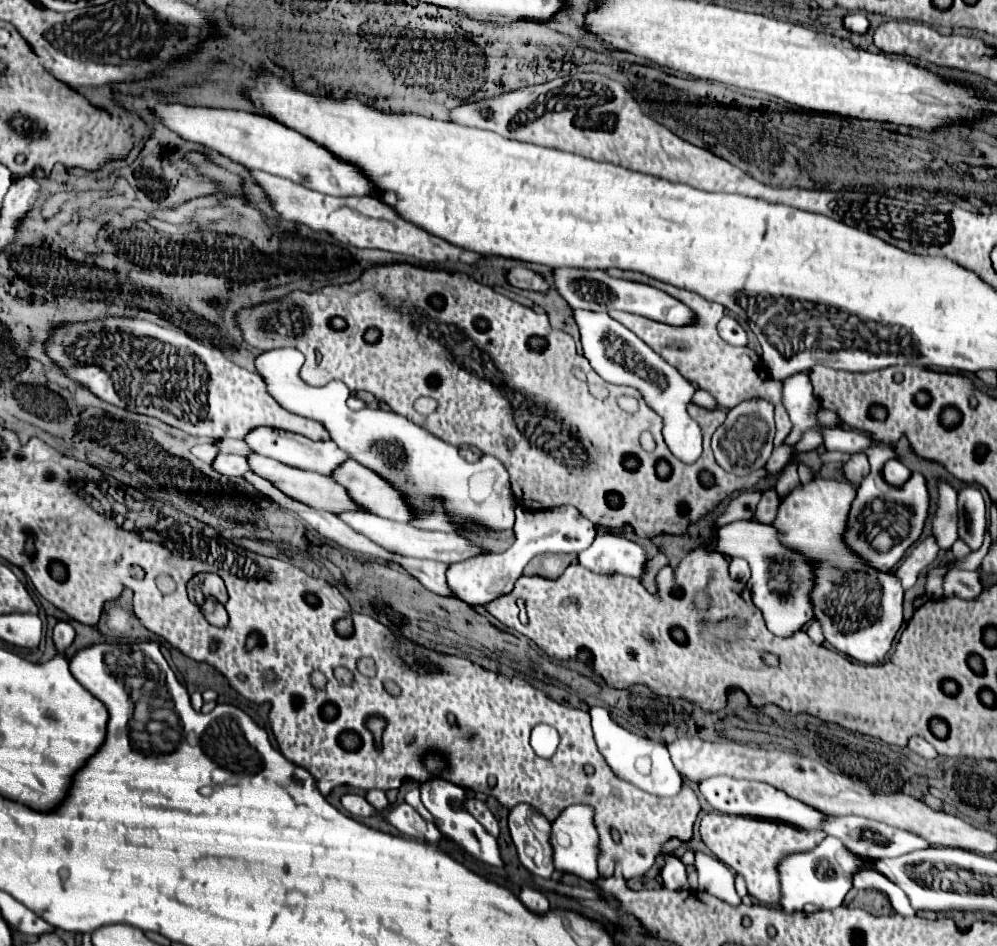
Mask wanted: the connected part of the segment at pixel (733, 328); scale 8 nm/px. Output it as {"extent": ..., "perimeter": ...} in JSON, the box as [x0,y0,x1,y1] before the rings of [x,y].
{"extent":[717,315,748,347],"perimeter":[[[725,315],[725,317],[719,321],[717,330],[719,335],[721,335],[721,339],[727,341],[727,343],[731,343],[731,345],[743,347],[743,345],[747,345],[748,343],[747,335],[745,335],[743,327],[741,327],[733,317],[727,317],[727,315]]]}

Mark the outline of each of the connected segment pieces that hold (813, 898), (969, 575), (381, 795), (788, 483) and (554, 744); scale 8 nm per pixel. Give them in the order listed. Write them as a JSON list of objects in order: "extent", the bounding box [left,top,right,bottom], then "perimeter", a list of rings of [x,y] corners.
[{"extent":[777,837,861,913],"perimeter":[[[825,837],[815,849],[805,853],[795,853],[783,857],[777,865],[779,881],[781,881],[781,909],[785,913],[803,911],[807,903],[817,905],[819,909],[835,909],[843,903],[847,891],[852,888],[851,877],[857,869],[861,869],[861,857],[853,855],[839,839]]]},{"extent":[945,569,981,599],"perimeter":[[[951,569],[945,575],[945,597],[959,597],[959,599],[975,599],[981,595],[981,583],[977,571],[959,571]]]},{"extent":[365,791,389,811],"perimeter":[[[367,791],[367,795],[365,795],[365,799],[377,809],[377,811],[383,811],[387,805],[389,805],[389,801],[387,801],[387,797],[385,797],[385,791]]]},{"extent":[775,465,801,497],"perimeter":[[[787,465],[783,469],[781,479],[775,485],[775,491],[779,493],[779,497],[785,497],[785,495],[789,495],[799,485],[801,485],[801,481],[799,481],[799,475],[797,475],[797,467],[795,465]]]},{"extent":[531,725,560,758],"perimeter":[[[537,725],[531,733],[531,747],[542,758],[552,757],[560,743],[560,736],[551,725]]]}]

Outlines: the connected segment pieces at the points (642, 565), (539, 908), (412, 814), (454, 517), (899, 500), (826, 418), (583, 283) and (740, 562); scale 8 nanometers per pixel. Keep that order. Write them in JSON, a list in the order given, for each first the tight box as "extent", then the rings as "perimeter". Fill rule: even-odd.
[{"extent":[579,535,647,581],"perimeter":[[[597,535],[593,545],[579,553],[579,563],[593,573],[619,573],[641,581],[647,569],[645,549],[621,535]]]},{"extent":[519,885,549,913],"perimeter":[[[523,885],[523,887],[521,887],[519,899],[523,901],[523,905],[525,905],[527,909],[531,909],[531,911],[535,911],[535,913],[545,913],[545,911],[549,909],[547,897],[545,897],[541,891],[537,891],[537,889],[529,887],[529,885]]]},{"extent":[385,803,439,841],"perimeter":[[[401,803],[393,809],[389,809],[385,813],[385,821],[409,837],[415,837],[421,841],[437,841],[439,839],[439,835],[437,835],[439,831],[435,829],[435,825],[429,821],[423,821],[421,815],[407,803]]]},{"extent":[255,347,517,533],"perimeter":[[[293,347],[271,349],[261,353],[255,361],[257,371],[265,379],[269,395],[281,407],[301,417],[321,421],[331,433],[331,439],[355,461],[373,469],[389,483],[397,485],[397,489],[407,493],[411,505],[417,505],[419,511],[419,519],[413,521],[413,527],[461,533],[463,523],[473,521],[495,531],[513,529],[517,503],[513,501],[509,473],[497,457],[481,455],[479,461],[469,463],[459,457],[457,447],[433,437],[419,425],[393,411],[371,407],[351,411],[345,405],[349,387],[343,381],[331,381],[325,387],[307,385],[299,377],[301,365],[303,353]]]},{"extent":[847,469,929,571],"perimeter":[[[871,469],[869,477],[863,479],[863,483],[857,487],[857,495],[853,499],[851,511],[849,511],[849,525],[847,525],[847,541],[849,549],[861,553],[873,569],[891,571],[891,567],[903,557],[903,553],[919,539],[925,519],[927,519],[927,507],[929,507],[929,493],[925,485],[925,477],[921,473],[913,473],[911,479],[901,487],[881,487],[879,485],[879,469]],[[877,535],[889,535],[889,551],[877,551],[871,545],[871,537]]]},{"extent":[817,409,841,429],"perimeter":[[[819,409],[817,419],[819,419],[819,423],[821,423],[821,427],[823,427],[823,429],[829,429],[829,427],[839,427],[839,425],[841,425],[839,415],[835,415],[835,413],[831,413],[831,411],[825,411],[825,409]]]},{"extent":[555,267,695,327],"perimeter":[[[569,267],[555,269],[555,287],[559,289],[563,299],[573,309],[589,309],[589,311],[619,309],[619,311],[627,311],[627,313],[635,313],[635,315],[653,319],[653,321],[669,323],[675,327],[685,327],[685,325],[695,323],[695,313],[685,303],[677,301],[675,297],[671,297],[655,287],[643,285],[643,283],[613,279],[605,271],[583,271],[583,269],[569,269]]]},{"extent":[729,559,749,581],"perimeter":[[[731,559],[729,563],[729,575],[737,581],[747,581],[749,579],[749,565],[745,559]]]}]

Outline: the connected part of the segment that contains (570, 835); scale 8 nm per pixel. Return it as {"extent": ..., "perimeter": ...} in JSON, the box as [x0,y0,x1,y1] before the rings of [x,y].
{"extent":[551,805,599,883],"perimeter":[[[571,805],[551,825],[553,845],[553,867],[559,873],[577,875],[589,883],[599,879],[597,873],[597,831],[593,825],[593,809],[589,805]]]}

